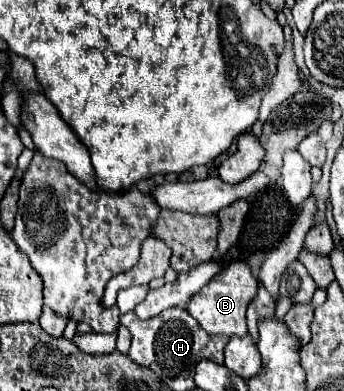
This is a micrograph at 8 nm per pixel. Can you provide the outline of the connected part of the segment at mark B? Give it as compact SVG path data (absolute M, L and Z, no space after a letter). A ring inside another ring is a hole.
M232 262L226 270L222 270L210 284L198 290L188 302L188 314L198 320L198 324L210 334L226 334L226 336L246 336L246 308L250 304L250 296L258 290L258 280L248 264Z

